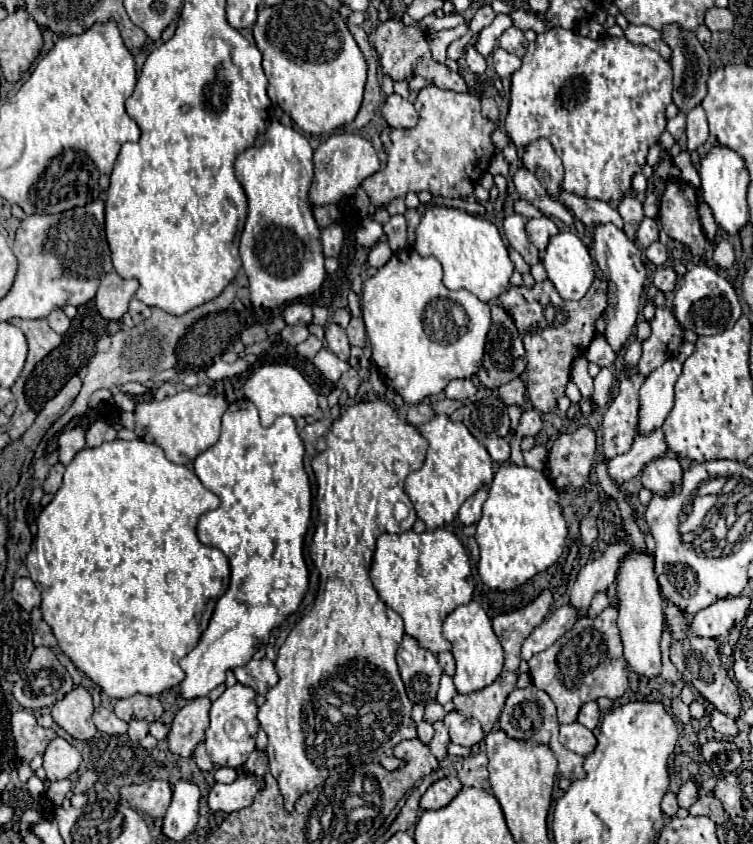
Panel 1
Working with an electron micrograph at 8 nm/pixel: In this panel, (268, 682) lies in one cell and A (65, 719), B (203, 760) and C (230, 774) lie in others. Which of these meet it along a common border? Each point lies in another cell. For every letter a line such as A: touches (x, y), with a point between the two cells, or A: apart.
A: apart
B: apart
C: apart

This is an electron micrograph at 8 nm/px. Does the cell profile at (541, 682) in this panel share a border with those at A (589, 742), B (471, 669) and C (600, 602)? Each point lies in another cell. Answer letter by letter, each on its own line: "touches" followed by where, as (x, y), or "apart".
A: touches (568, 723)
B: apart
C: touches (598, 614)

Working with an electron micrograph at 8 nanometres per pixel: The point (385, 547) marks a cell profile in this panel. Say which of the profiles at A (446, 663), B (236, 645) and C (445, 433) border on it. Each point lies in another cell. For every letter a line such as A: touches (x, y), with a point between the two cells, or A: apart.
A: touches (443, 650)
B: apart
C: touches (437, 527)

